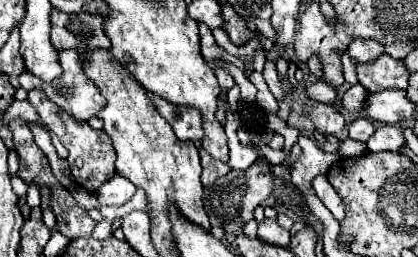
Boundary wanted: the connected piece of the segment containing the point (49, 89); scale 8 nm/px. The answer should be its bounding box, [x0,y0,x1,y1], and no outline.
[19,49,101,121]

